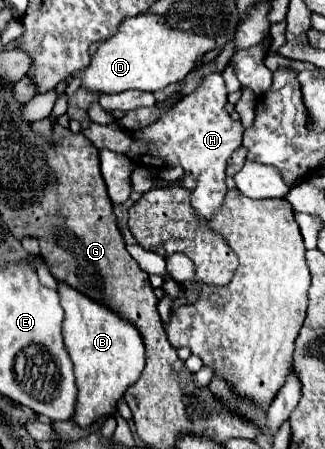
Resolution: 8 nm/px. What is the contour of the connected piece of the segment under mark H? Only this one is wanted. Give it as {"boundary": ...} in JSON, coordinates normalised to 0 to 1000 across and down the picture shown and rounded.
{"boundary":[[[643,163],[625,171],[625,180],[606,189],[594,207],[569,212],[520,247],[520,256],[495,261],[489,269],[446,287],[385,292],[360,274],[348,278],[280,274],[268,287],[255,287],[255,301],[286,323],[298,323],[298,332],[342,332],[397,345],[428,370],[471,370],[477,363],[551,367],[569,376],[569,385],[594,390],[600,399],[625,399],[625,412],[600,412],[600,421],[588,421],[588,461],[606,470],[606,479],[649,492],[662,474],[680,465],[692,434],[705,425],[692,412],[698,359],[711,341],[742,323],[742,305],[754,292],[735,269],[717,269],[705,252],[692,252],[692,229],[698,198],[686,167]]]}

